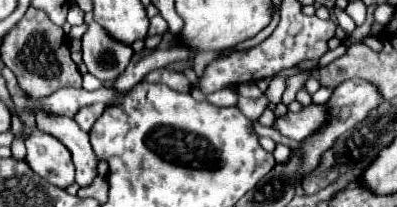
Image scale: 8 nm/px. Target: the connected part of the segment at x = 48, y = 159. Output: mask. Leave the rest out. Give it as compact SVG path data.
M33 129L25 145L27 145L25 161L37 175L41 175L51 185L63 189L69 183L73 183L75 167L69 149L65 149L61 141L57 141L53 135L41 133L39 129Z

